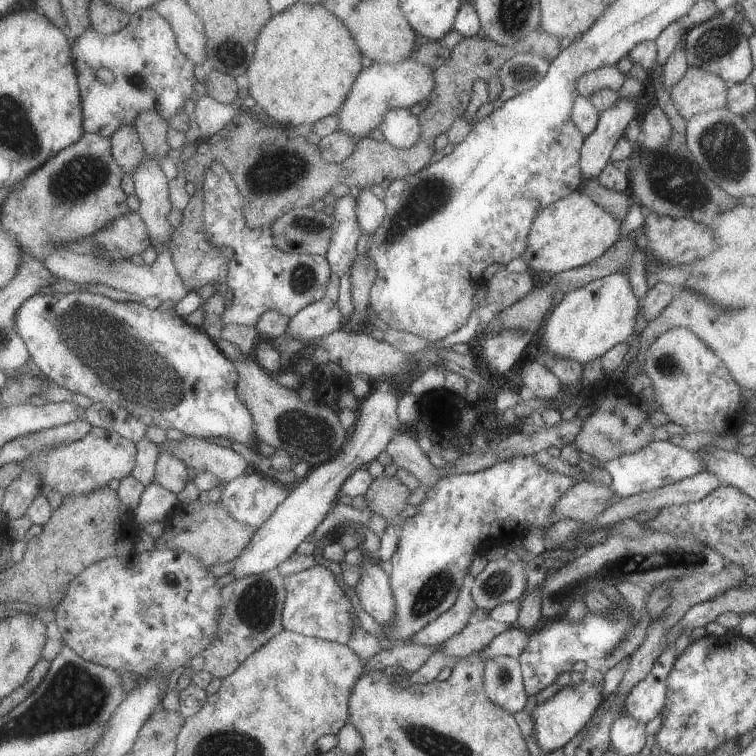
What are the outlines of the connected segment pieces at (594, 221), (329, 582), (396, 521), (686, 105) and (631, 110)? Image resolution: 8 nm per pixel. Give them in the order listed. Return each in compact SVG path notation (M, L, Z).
M575 190L539 212L532 222L522 260L532 272L549 272L551 275L580 268L594 262L621 239L620 224L620 220L600 208L590 196Z
M316 565L310 570L290 575L286 579L288 602L285 610L285 626L306 636L336 641L349 645L358 632L359 620L354 604L328 567Z
M379 476L374 479L373 486L370 487L368 494L366 494L366 504L368 508L380 516L384 516L390 525L399 526L402 525L405 516L402 516L404 508L409 505L408 497L410 496L411 490L401 482L397 477Z
M689 68L670 91L678 114L687 121L700 113L728 109L729 84L702 69Z
M621 98L614 108L599 113L599 121L590 135L585 137L580 156L580 172L583 180L596 180L611 162L611 152L624 135L624 128L636 114L635 100Z

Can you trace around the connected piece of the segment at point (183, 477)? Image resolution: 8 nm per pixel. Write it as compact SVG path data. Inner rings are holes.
M170 452L161 454L157 468L157 481L176 494L180 494L190 484L190 467L184 460Z

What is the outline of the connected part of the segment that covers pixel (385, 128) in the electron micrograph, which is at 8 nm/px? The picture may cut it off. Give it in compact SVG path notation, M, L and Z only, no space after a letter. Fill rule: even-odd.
M397 108L390 111L379 129L394 148L416 147L422 138L418 116L414 115L410 109Z

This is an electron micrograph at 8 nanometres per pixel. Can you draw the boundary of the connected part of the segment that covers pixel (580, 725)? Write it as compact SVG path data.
M587 681L567 685L529 712L534 720L534 738L543 753L561 749L588 726L588 722L605 700L601 695L602 690L601 686L596 687Z

